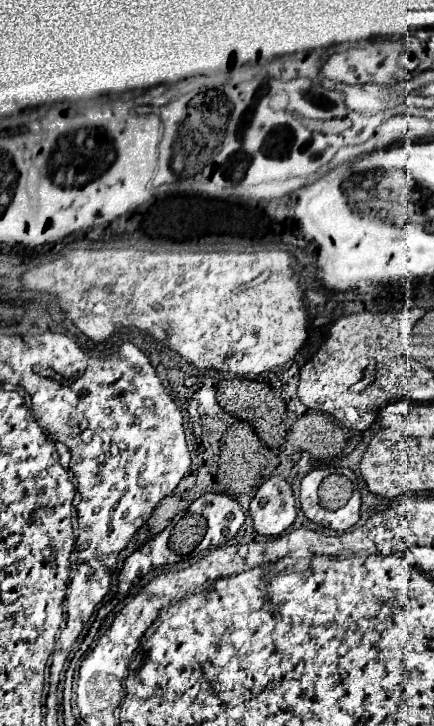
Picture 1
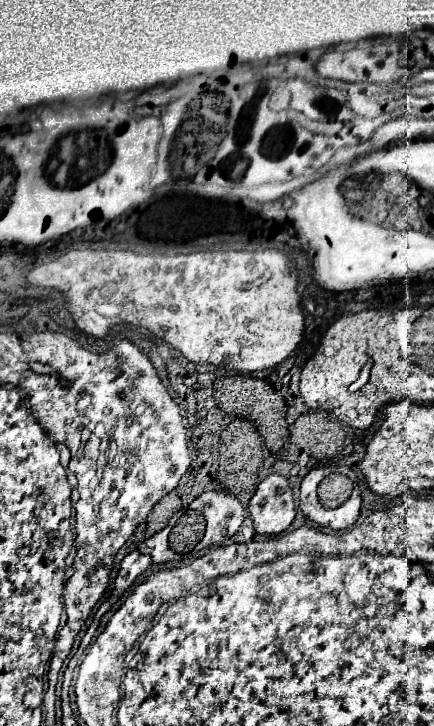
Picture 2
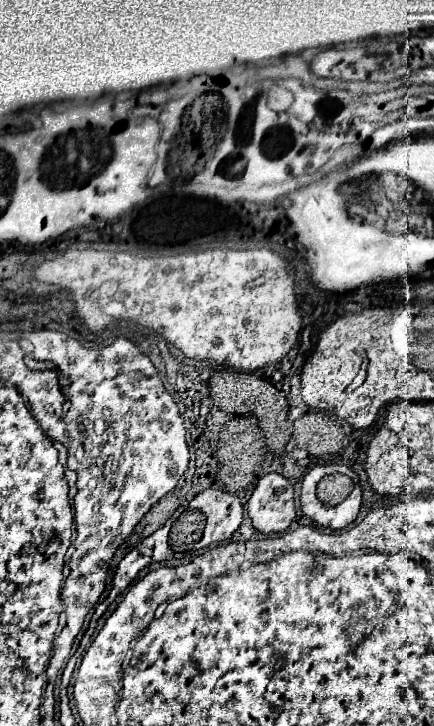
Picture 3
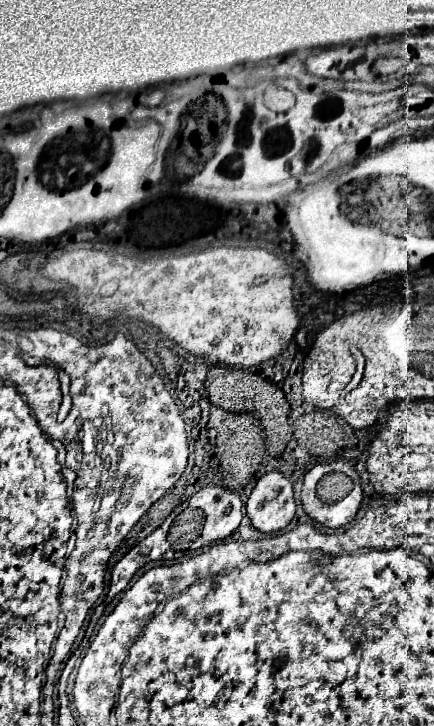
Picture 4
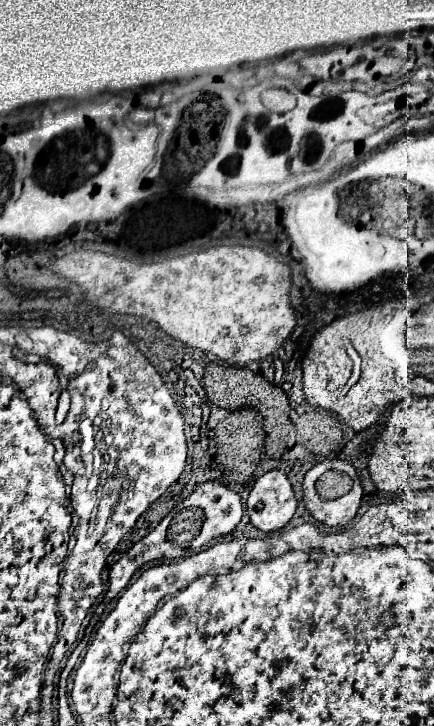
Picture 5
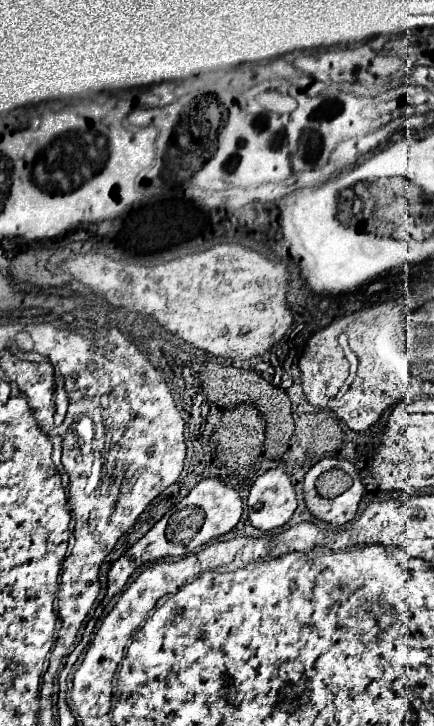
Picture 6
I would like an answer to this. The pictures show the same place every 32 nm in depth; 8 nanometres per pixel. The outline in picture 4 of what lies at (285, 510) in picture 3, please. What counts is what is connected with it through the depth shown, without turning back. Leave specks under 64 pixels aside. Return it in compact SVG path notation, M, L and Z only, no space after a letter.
M280 472L264 474L248 498L246 512L252 526L264 534L284 530L296 514L290 480Z

